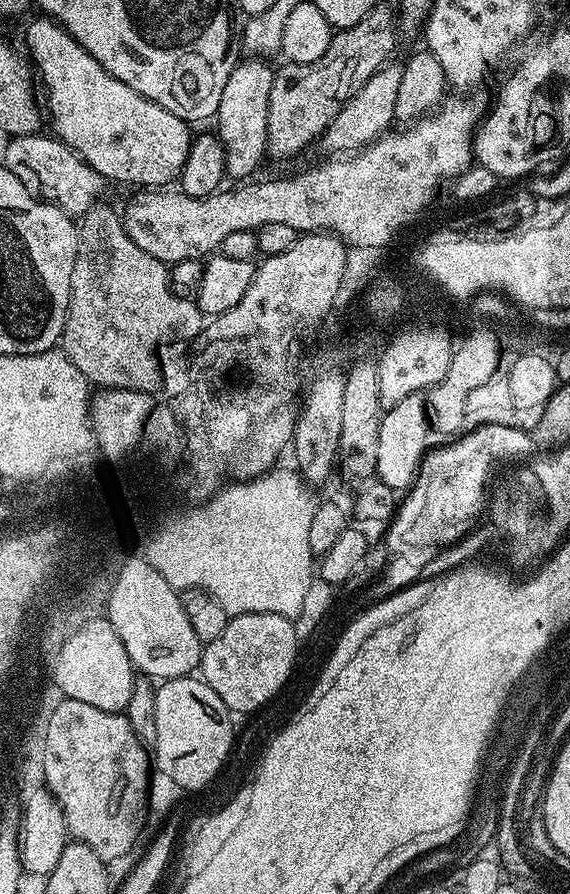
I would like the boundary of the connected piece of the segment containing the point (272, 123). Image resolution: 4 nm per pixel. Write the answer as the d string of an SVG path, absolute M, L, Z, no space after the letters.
M377 4L375 7L368 12L367 16L362 18L361 22L355 23L354 26L348 28L337 29L331 38L330 46L326 48L322 57L318 58L315 62L308 63L290 63L286 62L282 64L282 68L278 68L273 73L273 78L270 88L270 101L267 106L267 155L272 159L278 158L280 160L284 158L290 158L292 156L298 155L300 152L304 151L311 143L314 144L320 136L323 135L325 129L328 128L330 122L337 117L338 112L341 110L342 106L348 101L358 89L360 89L366 81L372 77L381 65L387 63L393 56L391 56L396 48L396 32L398 33L398 28L396 25L396 16L395 13L383 6L383 4Z

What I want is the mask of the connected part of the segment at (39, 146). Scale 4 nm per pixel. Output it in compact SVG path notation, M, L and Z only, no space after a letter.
M52 134L44 135L11 137L4 148L3 167L11 170L23 181L31 181L43 199L57 204L69 216L79 218L103 197L100 195L104 192L106 181L63 140Z

